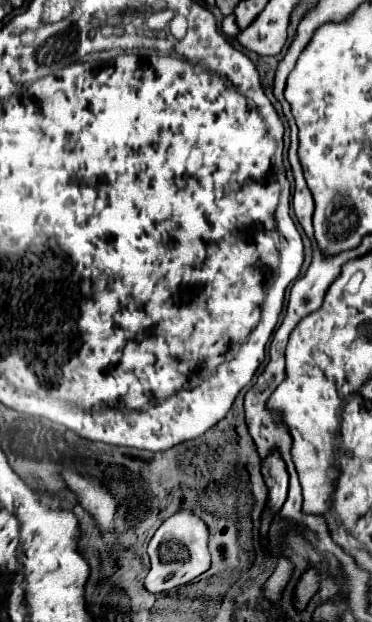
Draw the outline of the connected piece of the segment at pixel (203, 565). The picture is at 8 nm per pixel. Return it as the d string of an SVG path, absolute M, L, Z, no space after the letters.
M182 510L170 516L152 536L148 544L150 556L150 572L144 580L148 592L170 592L178 586L192 582L196 576L210 568L210 554L208 554L208 528L206 524L188 510Z

